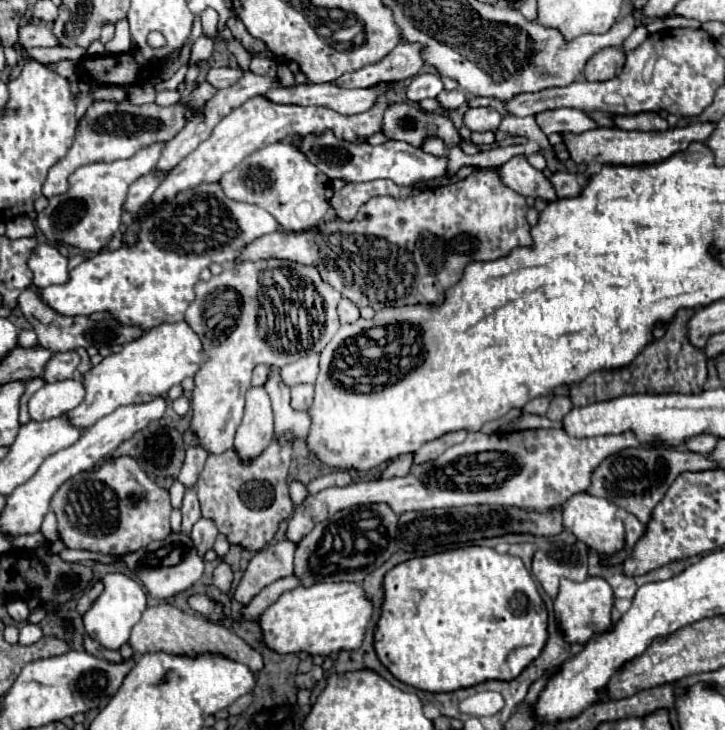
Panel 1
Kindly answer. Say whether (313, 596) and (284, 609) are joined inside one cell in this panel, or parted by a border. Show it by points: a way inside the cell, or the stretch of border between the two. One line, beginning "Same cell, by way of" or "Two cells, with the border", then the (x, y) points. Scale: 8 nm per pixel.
Same cell, by way of (309, 596)

